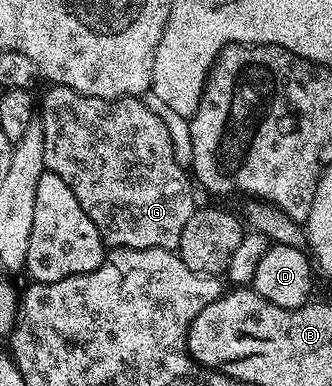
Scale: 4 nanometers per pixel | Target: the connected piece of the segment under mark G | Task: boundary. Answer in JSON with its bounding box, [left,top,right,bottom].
[38,85,198,251]

